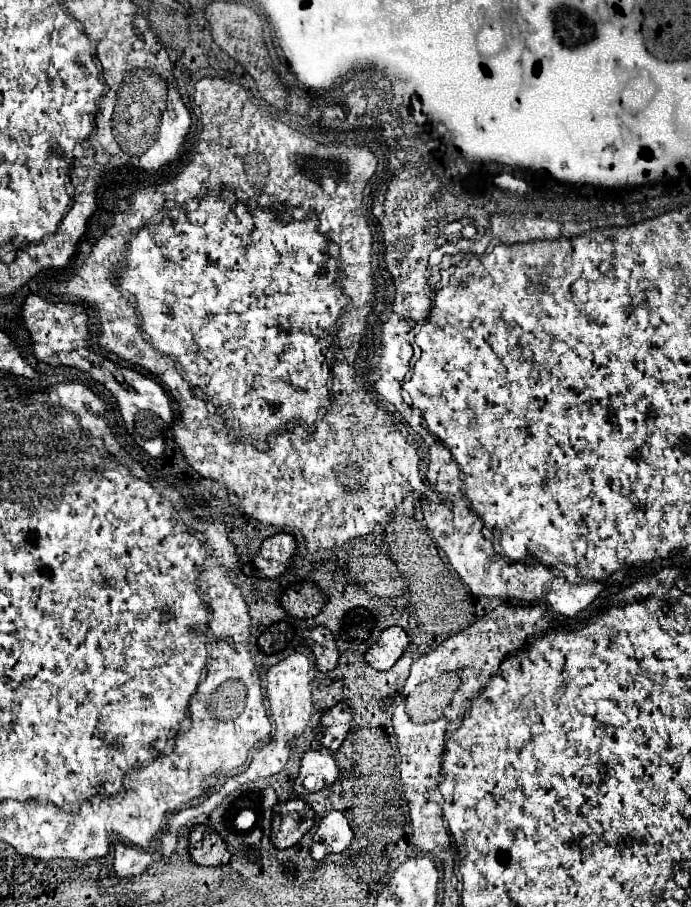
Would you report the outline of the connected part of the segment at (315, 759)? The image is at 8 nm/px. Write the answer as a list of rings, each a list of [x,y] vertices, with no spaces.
[[[310,750],[300,760],[300,772],[294,780],[294,794],[310,794],[330,786],[338,778],[338,764],[332,754],[320,754]]]

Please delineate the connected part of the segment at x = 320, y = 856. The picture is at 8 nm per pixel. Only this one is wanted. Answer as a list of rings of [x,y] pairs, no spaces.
[[[328,810],[316,826],[310,856],[312,860],[324,860],[328,854],[338,854],[348,848],[354,838],[346,816],[338,810]]]

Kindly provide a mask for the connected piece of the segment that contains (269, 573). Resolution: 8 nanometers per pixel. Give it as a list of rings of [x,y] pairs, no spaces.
[[[280,532],[262,542],[260,552],[252,558],[252,564],[260,574],[264,572],[266,578],[274,578],[288,570],[294,550],[296,550],[294,536]]]

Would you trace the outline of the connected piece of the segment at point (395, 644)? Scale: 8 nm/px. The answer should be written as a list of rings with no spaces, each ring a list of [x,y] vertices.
[[[390,626],[382,632],[382,636],[378,636],[378,640],[370,646],[370,650],[366,652],[364,660],[368,666],[372,666],[374,670],[390,670],[396,660],[402,656],[402,652],[408,646],[408,636],[402,628],[398,626]]]

